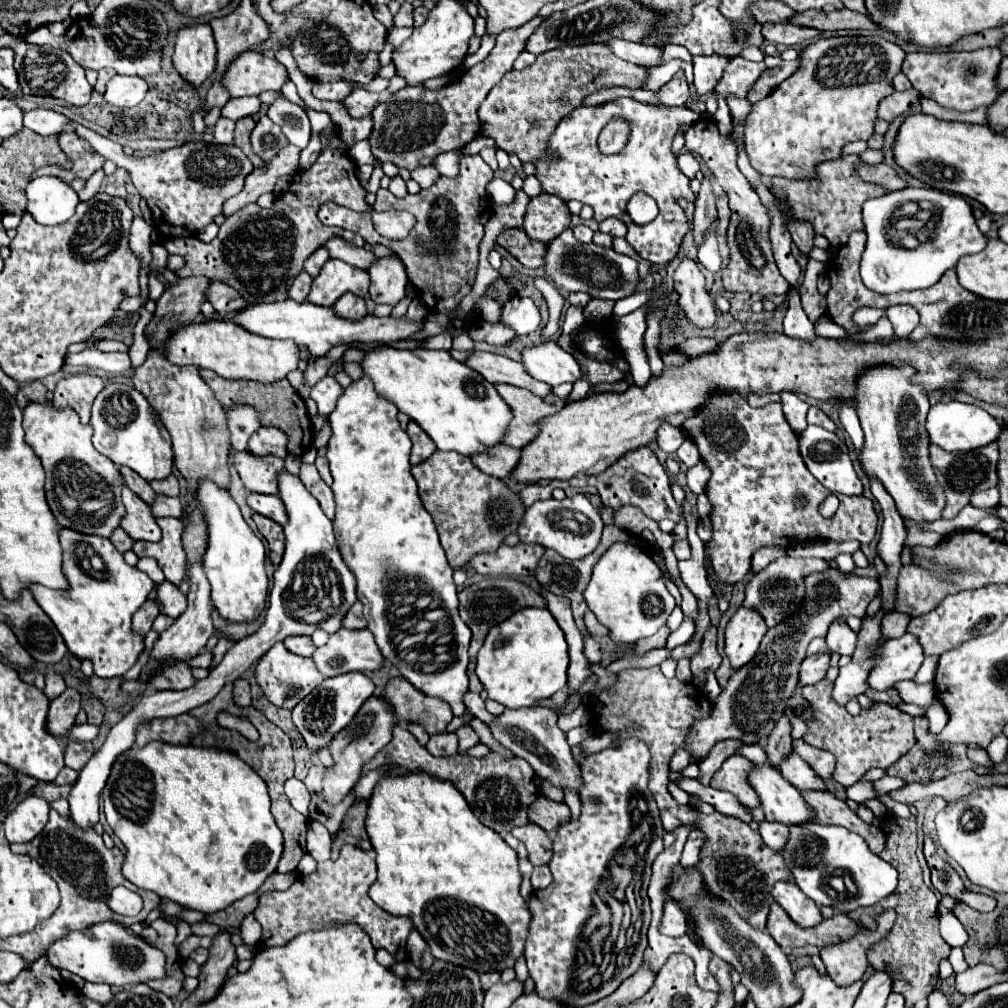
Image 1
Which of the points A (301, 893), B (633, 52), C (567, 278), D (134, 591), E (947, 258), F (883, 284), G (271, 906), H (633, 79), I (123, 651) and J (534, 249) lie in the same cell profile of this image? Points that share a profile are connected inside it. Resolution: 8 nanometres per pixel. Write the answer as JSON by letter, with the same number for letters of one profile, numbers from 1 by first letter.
{"A":1,"B":2,"C":3,"D":4,"E":5,"F":5,"G":1,"H":6,"I":4,"J":7}

